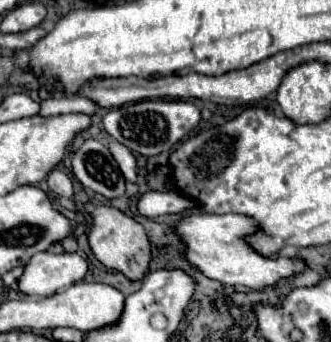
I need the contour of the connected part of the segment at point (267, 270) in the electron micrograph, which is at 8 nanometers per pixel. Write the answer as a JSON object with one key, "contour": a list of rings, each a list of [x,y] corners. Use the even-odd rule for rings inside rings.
{"contour":[[[193,213],[191,217],[179,221],[175,225],[181,239],[187,243],[187,259],[209,279],[217,279],[225,285],[245,285],[249,289],[275,287],[281,279],[287,279],[295,273],[307,269],[301,257],[281,255],[277,259],[263,257],[249,243],[247,237],[261,231],[259,223],[249,215],[209,215],[209,213]]]}

